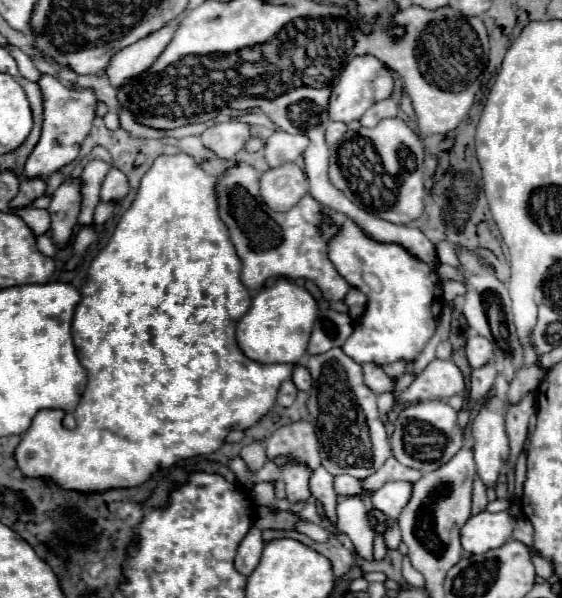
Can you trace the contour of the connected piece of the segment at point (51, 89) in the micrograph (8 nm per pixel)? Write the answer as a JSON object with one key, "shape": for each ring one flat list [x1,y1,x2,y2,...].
{"shape":[[42,76,38,84,44,94,44,124,42,124,40,142,36,144,34,152,30,154,24,166,24,178,46,180,50,174,62,170,64,166,76,160,82,140,88,136,92,128,98,98,92,88,82,88,82,90,68,88,56,76]]}

